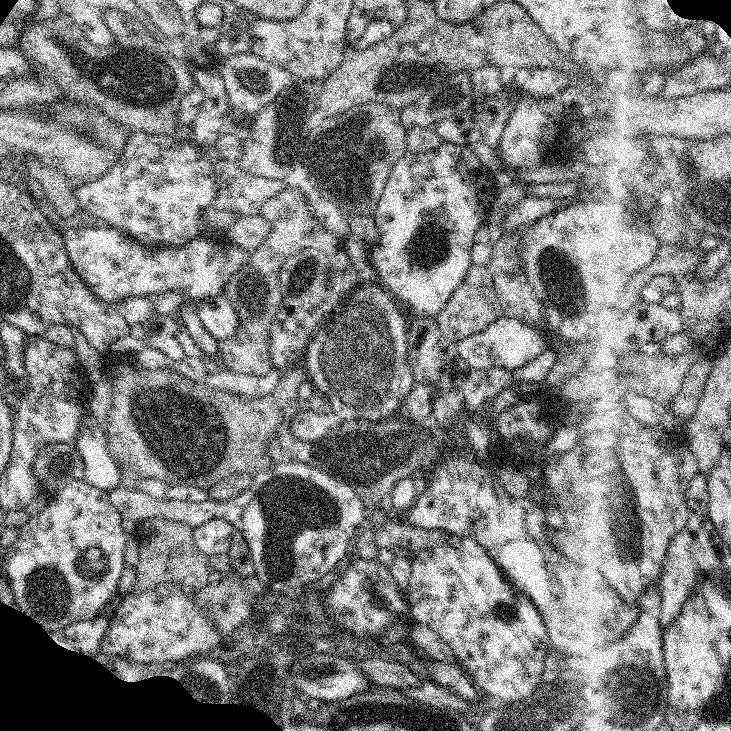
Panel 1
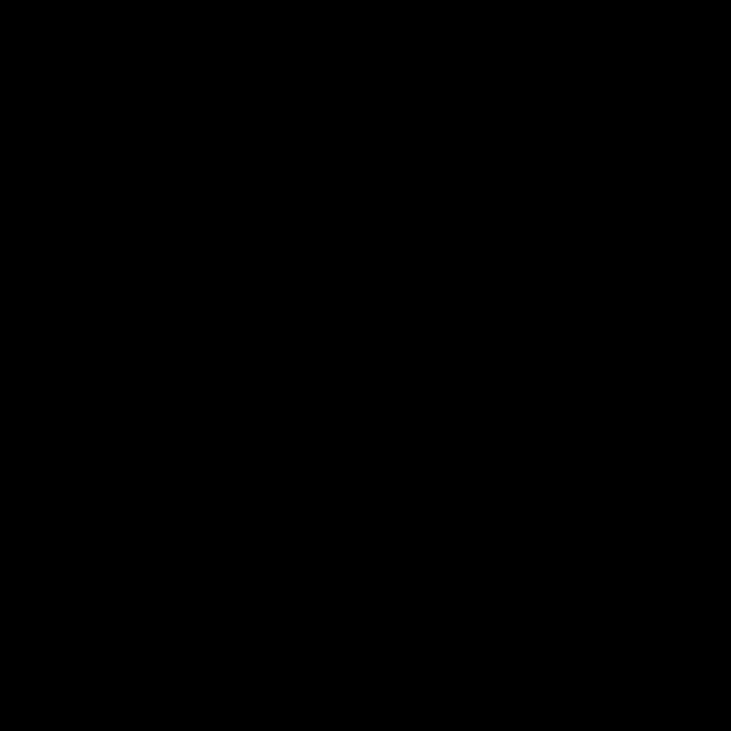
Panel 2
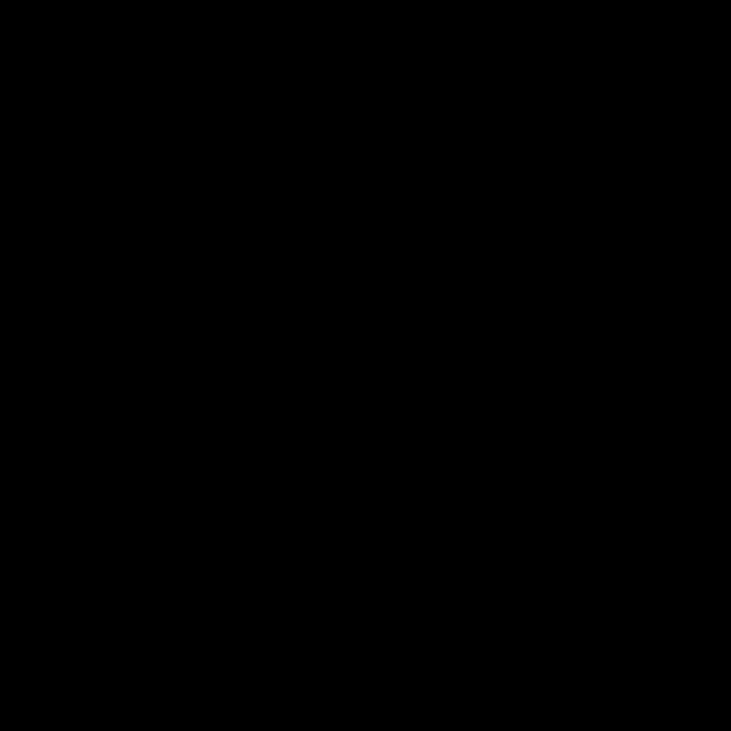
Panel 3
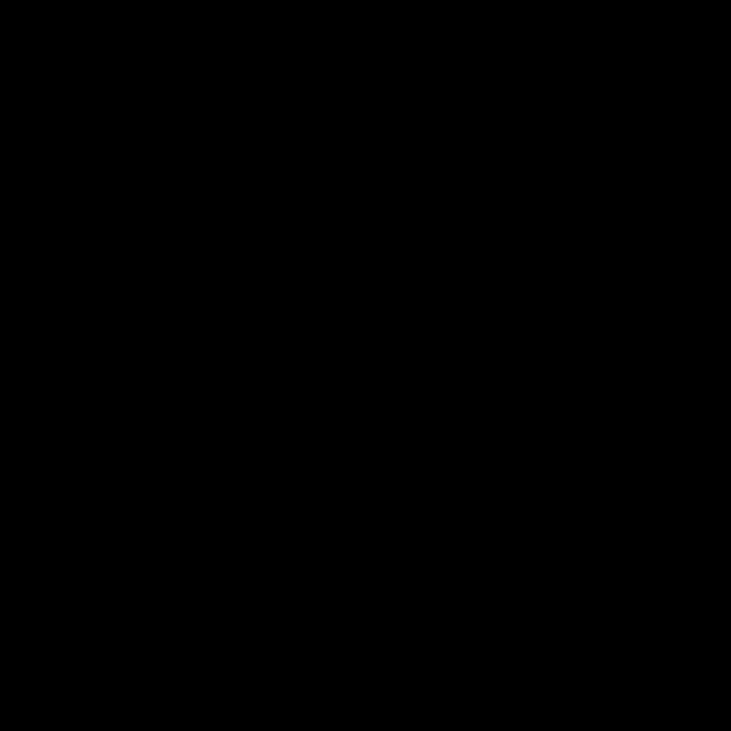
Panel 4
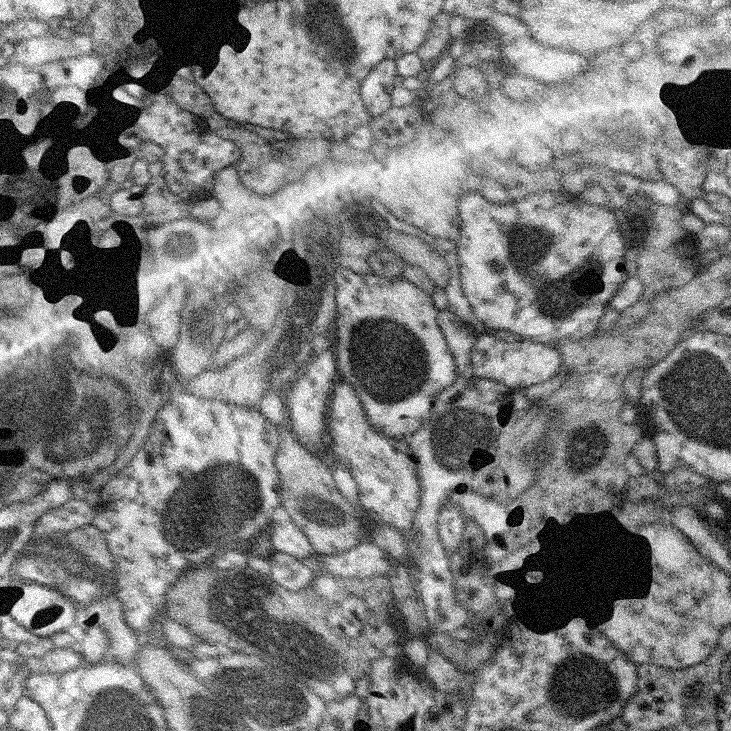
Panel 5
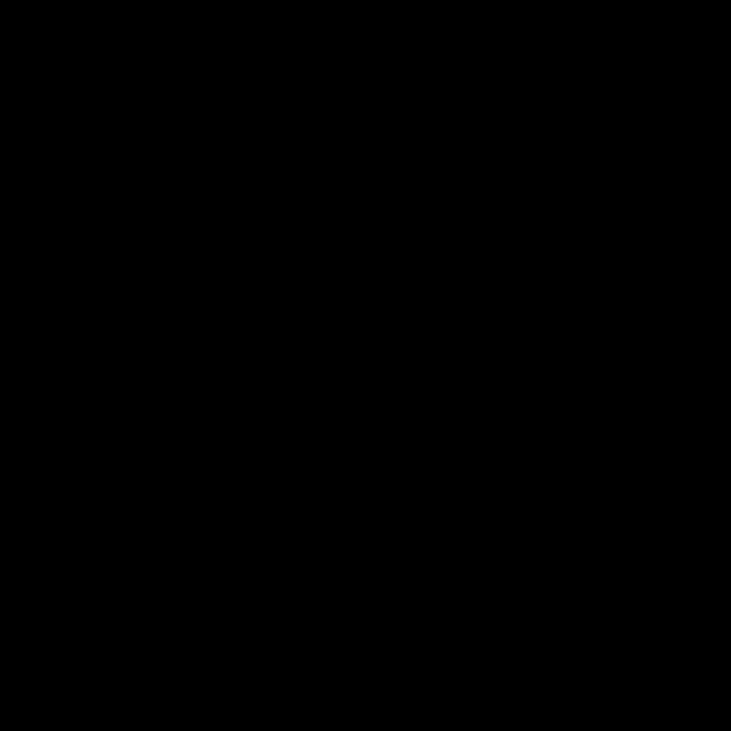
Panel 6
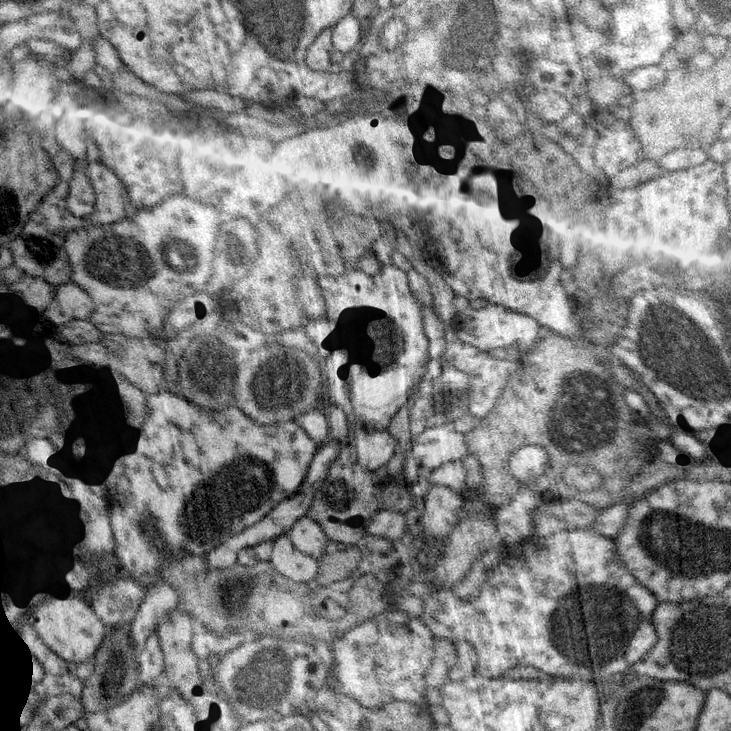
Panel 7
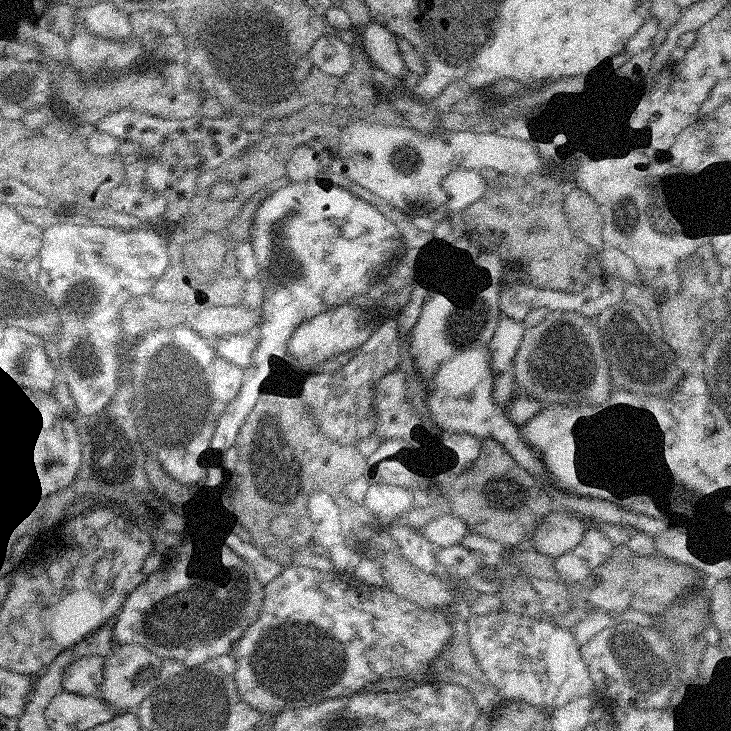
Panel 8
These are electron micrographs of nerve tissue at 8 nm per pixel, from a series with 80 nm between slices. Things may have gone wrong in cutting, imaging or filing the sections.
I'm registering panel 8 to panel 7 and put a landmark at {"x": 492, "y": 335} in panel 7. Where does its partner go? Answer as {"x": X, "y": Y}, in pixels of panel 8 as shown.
{"x": 342, "y": 341}

